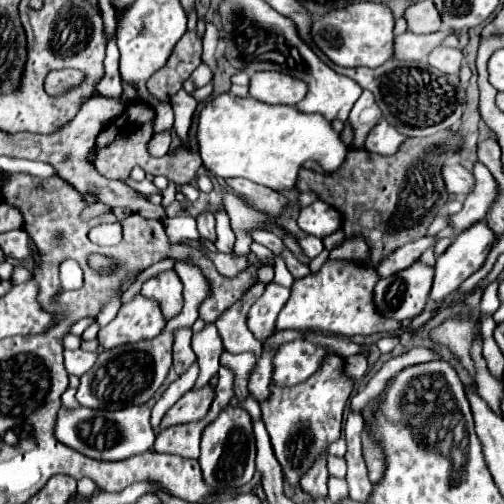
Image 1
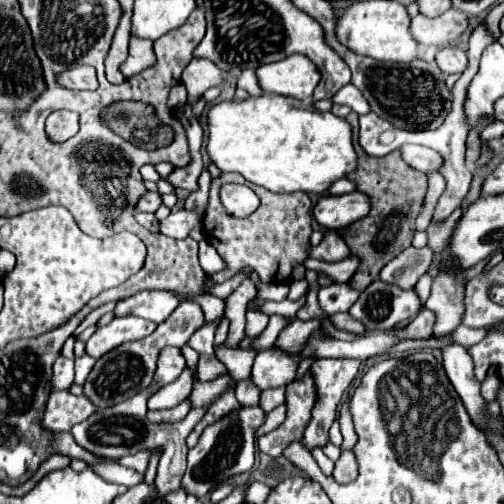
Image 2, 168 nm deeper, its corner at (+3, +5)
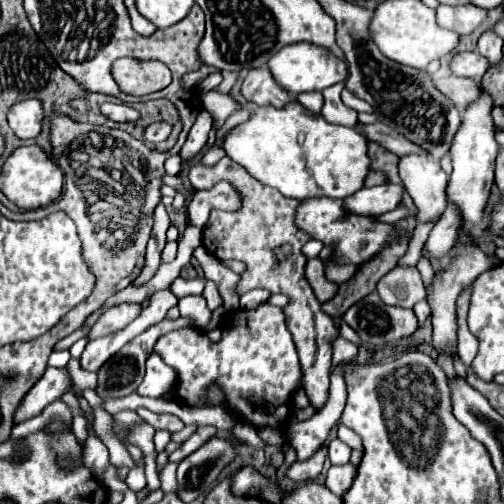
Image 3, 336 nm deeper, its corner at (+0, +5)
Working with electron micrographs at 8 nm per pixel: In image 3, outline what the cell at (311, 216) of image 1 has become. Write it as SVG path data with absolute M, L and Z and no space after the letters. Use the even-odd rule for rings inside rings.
M386 183L380 187L364 187L358 193L344 199L344 209L348 213L358 213L360 217L378 217L398 207L402 199L402 189L398 185Z

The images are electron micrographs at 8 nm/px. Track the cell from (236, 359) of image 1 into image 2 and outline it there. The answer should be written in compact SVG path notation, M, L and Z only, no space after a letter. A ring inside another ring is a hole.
M241 407L239 411L223 417L223 421L209 425L199 437L199 443L187 453L187 471L183 475L181 487L187 493L193 493L195 497L203 497L211 489L215 489L215 485L219 485L221 481L237 473L249 471L255 461L253 435L263 425L263 421L265 421L265 411L261 407Z

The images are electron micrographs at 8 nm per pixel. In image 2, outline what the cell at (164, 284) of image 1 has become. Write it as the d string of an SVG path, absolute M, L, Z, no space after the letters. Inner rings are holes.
M139 291L117 303L113 309L115 317L133 315L141 319L149 319L155 323L163 323L179 305L179 301L169 291Z

